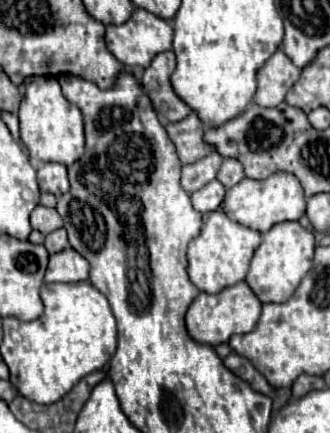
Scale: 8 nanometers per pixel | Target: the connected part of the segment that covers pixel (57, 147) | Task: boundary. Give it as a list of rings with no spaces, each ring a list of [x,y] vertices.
[[[55,77],[31,79],[19,107],[19,127],[21,141],[25,143],[33,161],[57,161],[63,165],[71,165],[73,161],[77,161],[77,157],[81,157],[85,149],[81,111],[63,97]]]

